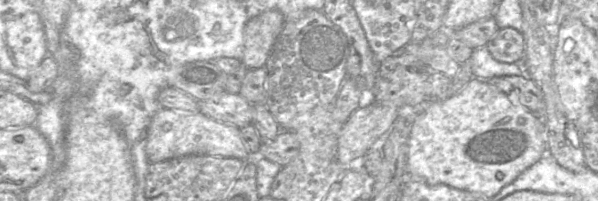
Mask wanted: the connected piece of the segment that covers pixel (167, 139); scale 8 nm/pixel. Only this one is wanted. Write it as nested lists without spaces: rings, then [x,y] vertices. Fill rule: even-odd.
[[[160,108],[150,122],[145,151],[149,163],[194,154],[237,158],[242,161],[254,157],[249,153],[240,129],[236,126],[216,121],[201,112],[176,112],[166,108]]]

